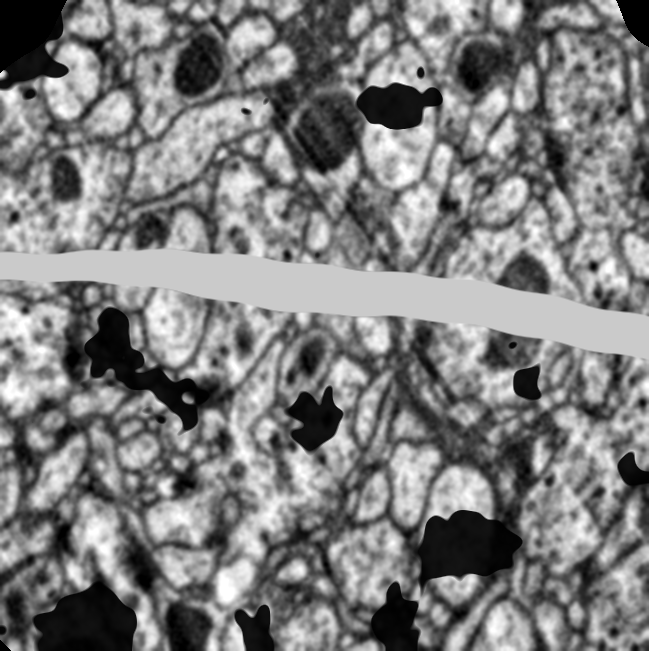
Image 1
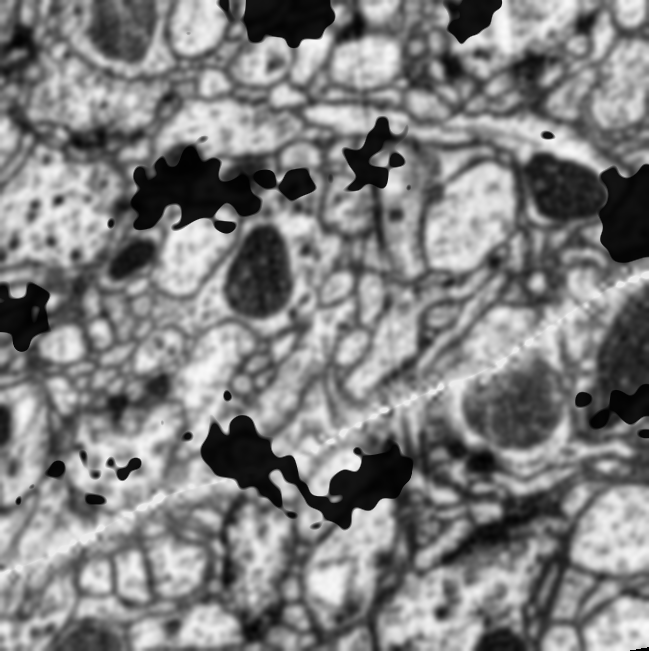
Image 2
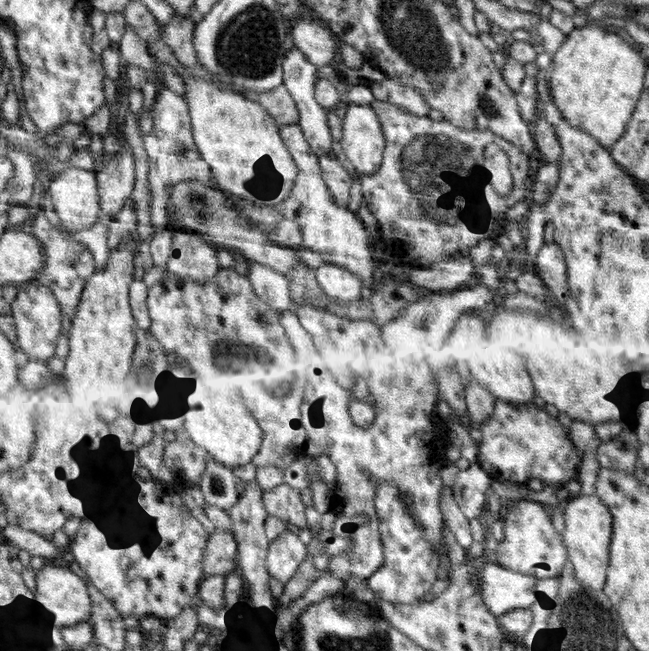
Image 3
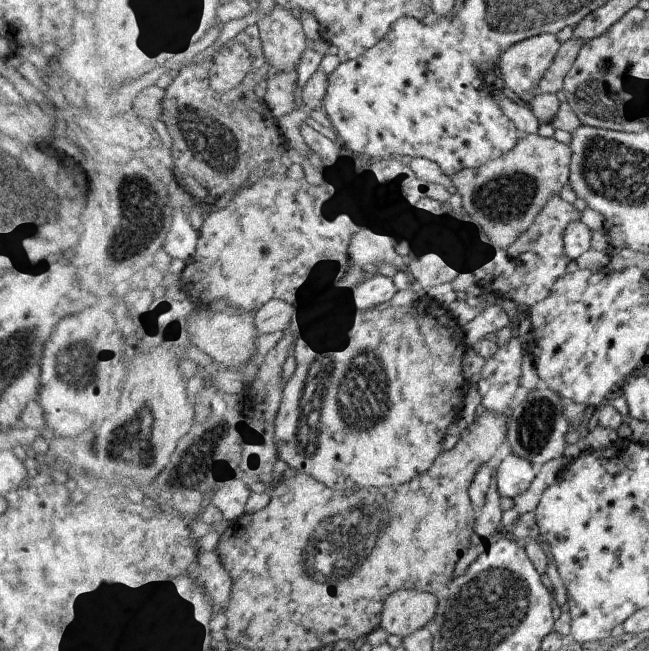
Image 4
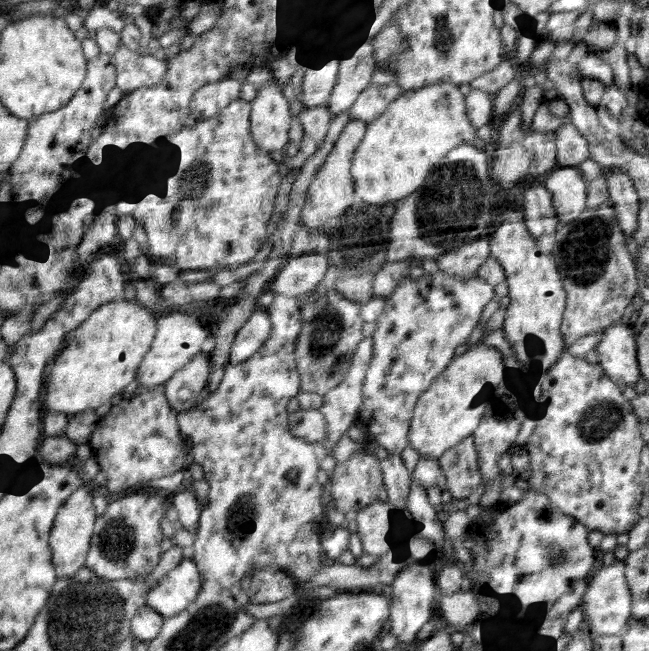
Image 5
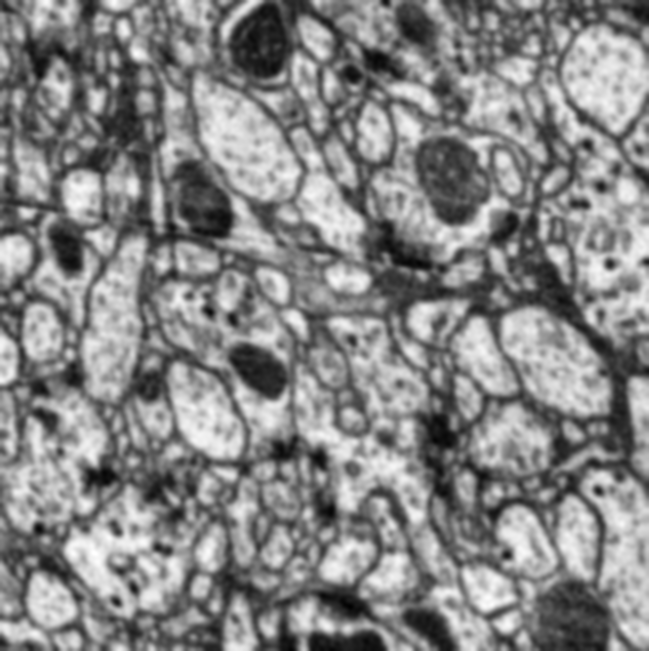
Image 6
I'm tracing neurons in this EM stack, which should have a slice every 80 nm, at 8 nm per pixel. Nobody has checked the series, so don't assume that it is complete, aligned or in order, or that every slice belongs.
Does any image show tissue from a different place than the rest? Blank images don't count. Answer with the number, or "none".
4

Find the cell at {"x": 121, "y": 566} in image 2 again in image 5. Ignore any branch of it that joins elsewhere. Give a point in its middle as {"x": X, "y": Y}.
{"x": 177, "y": 589}

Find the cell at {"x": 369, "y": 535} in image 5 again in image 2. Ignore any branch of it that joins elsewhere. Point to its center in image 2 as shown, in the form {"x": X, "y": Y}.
{"x": 66, "y": 345}

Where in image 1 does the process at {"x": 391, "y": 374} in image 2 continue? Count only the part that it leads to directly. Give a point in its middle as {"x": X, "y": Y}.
{"x": 415, "y": 213}

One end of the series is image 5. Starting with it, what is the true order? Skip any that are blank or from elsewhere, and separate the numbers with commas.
5, 1, 6, 3, 2

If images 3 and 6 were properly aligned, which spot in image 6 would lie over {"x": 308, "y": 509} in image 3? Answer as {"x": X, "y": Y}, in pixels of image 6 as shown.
{"x": 299, "y": 509}

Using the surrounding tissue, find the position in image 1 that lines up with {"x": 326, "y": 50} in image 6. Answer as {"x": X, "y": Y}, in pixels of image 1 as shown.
{"x": 524, "y": 114}

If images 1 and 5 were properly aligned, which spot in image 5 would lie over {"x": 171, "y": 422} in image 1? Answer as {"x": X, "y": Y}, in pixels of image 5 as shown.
{"x": 372, "y": 491}

